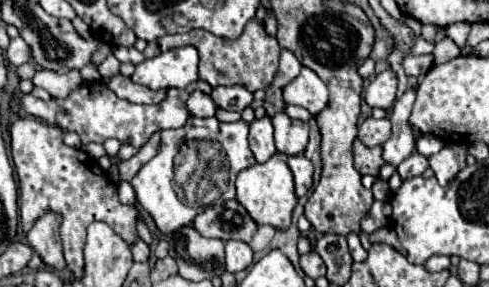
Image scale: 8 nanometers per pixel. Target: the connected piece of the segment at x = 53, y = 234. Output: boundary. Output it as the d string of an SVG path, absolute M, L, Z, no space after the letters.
M45 211L35 221L31 231L27 233L27 243L41 255L45 265L55 267L55 269L63 269L65 267L63 247L61 247L61 239L59 239L61 221L63 221L61 213Z

